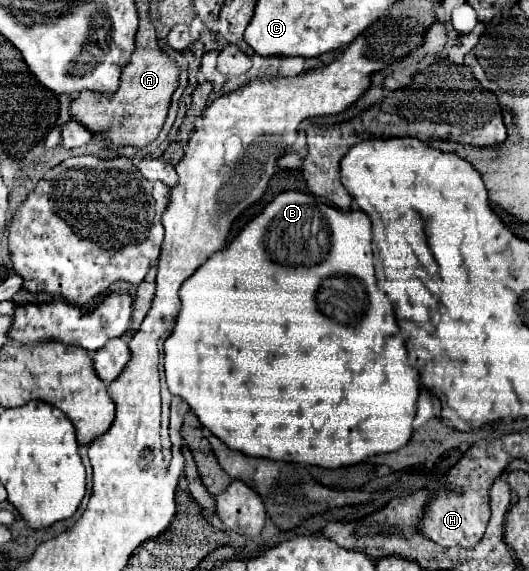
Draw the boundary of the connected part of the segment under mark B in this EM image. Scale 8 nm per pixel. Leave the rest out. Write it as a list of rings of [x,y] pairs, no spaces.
[[[287,190],[287,192],[281,192],[273,198],[273,202],[269,202],[265,206],[265,210],[255,216],[241,232],[239,236],[223,250],[215,252],[215,256],[209,256],[209,260],[191,276],[185,280],[179,296],[181,296],[181,312],[177,316],[177,324],[171,332],[171,336],[165,340],[165,376],[167,376],[167,386],[169,386],[169,392],[175,394],[175,396],[181,396],[189,406],[191,410],[197,414],[199,422],[211,430],[217,438],[221,438],[231,450],[239,450],[247,456],[259,456],[259,458],[269,458],[269,460],[287,460],[287,462],[299,462],[299,464],[313,464],[313,466],[323,466],[323,468],[339,468],[339,466],[351,466],[351,464],[359,464],[363,462],[365,458],[369,456],[375,456],[375,454],[385,454],[385,452],[393,452],[393,450],[399,450],[401,446],[405,446],[413,434],[413,420],[415,420],[415,404],[417,404],[417,398],[419,398],[419,370],[415,368],[415,364],[411,362],[409,354],[407,354],[407,344],[405,344],[405,338],[401,334],[401,328],[397,326],[397,318],[395,318],[395,310],[393,310],[393,304],[387,300],[387,296],[375,286],[375,278],[371,276],[371,254],[367,256],[367,240],[371,240],[371,222],[369,222],[369,216],[363,212],[363,210],[339,210],[335,206],[327,206],[323,202],[319,202],[313,194],[305,194],[305,192],[299,192],[299,190]]]

